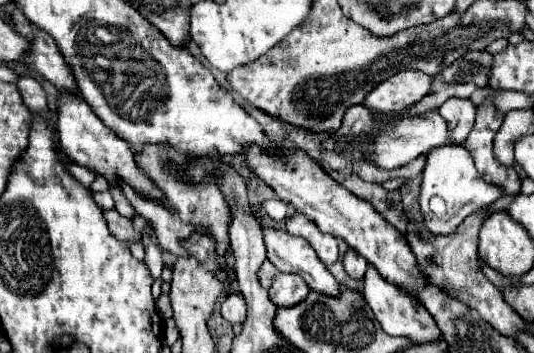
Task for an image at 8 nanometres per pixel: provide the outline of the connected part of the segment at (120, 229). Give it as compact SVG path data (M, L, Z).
M105 209L103 215L105 215L105 221L107 221L109 231L113 233L113 237L117 237L121 241L127 241L127 239L139 241L137 233L133 231L133 225L131 225L131 221L127 217L119 215L115 209Z

